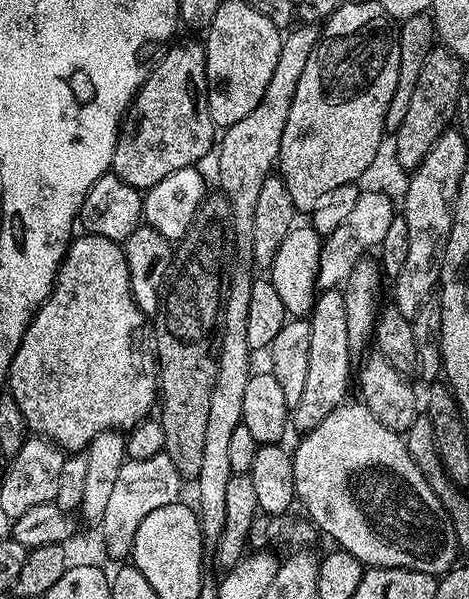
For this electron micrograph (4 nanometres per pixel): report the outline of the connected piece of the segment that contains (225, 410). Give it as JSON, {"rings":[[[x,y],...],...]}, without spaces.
{"rings":[[[294,26],[282,38],[279,65],[275,65],[275,73],[271,73],[271,82],[263,93],[263,101],[259,101],[259,105],[255,105],[255,109],[251,109],[251,113],[247,113],[243,121],[235,121],[235,125],[224,128],[222,135],[225,136],[222,139],[220,136],[219,146],[215,151],[217,175],[221,178],[219,191],[229,202],[231,212],[231,231],[235,236],[237,264],[229,277],[225,312],[221,315],[217,376],[215,389],[211,393],[211,413],[207,415],[207,445],[203,449],[203,469],[199,469],[199,477],[195,481],[201,533],[213,545],[220,544],[221,534],[225,528],[227,485],[233,476],[229,443],[235,434],[235,429],[242,426],[243,392],[247,389],[247,381],[251,374],[249,368],[251,352],[247,345],[247,304],[251,302],[251,285],[254,281],[254,276],[249,275],[249,262],[253,258],[255,201],[259,201],[259,188],[263,186],[263,181],[271,174],[277,163],[283,141],[283,129],[287,125],[287,113],[291,113],[291,101],[295,97],[299,77],[303,77],[307,57],[311,57],[313,47],[319,38],[319,32],[313,28],[316,26],[301,26],[305,27]]]}

